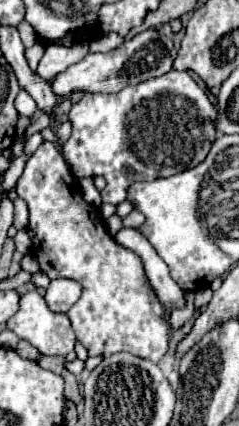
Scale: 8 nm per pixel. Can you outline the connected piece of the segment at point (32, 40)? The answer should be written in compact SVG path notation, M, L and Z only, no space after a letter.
M26 20L17 26L17 30L26 49L37 42L35 30Z

